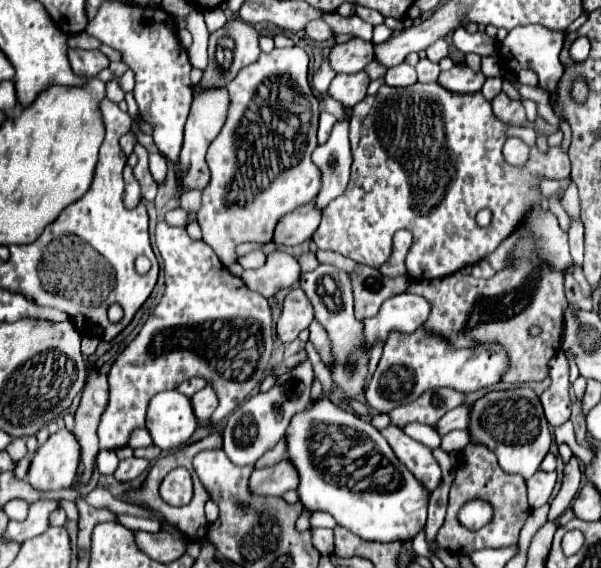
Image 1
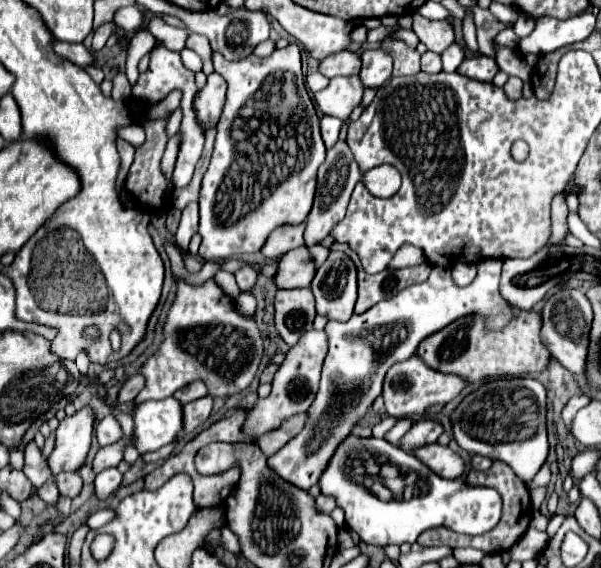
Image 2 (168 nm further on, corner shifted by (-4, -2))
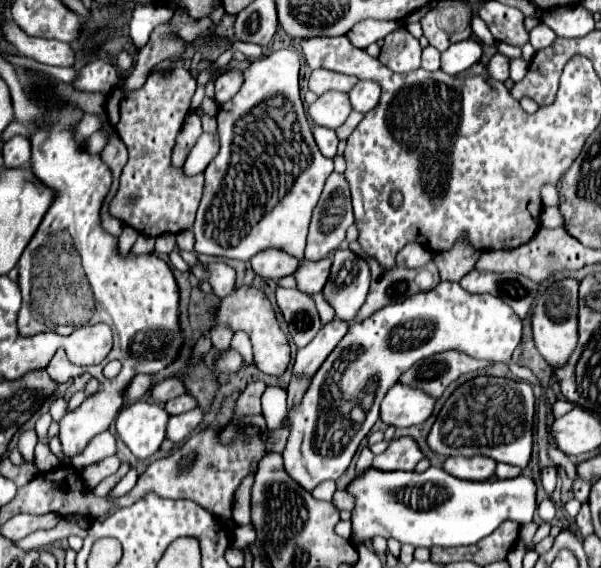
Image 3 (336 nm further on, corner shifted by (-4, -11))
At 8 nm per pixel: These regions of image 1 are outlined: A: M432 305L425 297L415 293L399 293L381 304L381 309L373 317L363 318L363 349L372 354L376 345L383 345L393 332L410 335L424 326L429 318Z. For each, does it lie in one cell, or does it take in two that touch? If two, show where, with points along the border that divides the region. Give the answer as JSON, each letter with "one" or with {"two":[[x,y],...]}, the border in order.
{"A":"one"}

